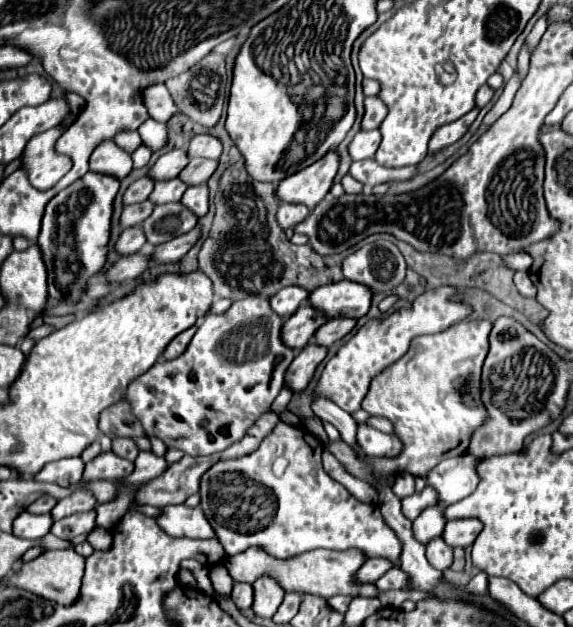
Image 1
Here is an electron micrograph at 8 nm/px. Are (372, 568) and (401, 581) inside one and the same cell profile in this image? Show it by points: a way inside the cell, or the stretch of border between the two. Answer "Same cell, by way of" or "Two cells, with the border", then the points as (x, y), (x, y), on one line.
Two cells, with the border (375, 584), (375, 581), (377, 581), (377, 579), (380, 579), (386, 572), (389, 572), (389, 569), (392, 569), (394, 566)

